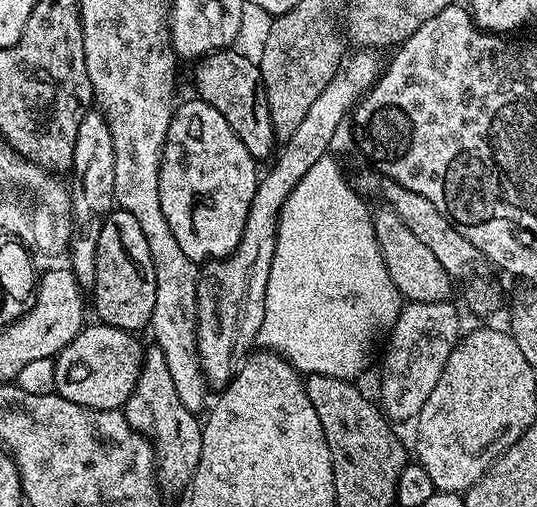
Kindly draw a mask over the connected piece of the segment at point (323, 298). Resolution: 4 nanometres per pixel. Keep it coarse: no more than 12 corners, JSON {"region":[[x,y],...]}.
{"region":[[334,155],[279,215],[257,341],[354,381],[405,306]]}

